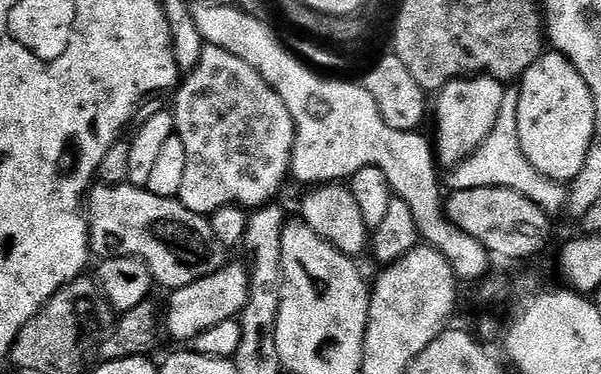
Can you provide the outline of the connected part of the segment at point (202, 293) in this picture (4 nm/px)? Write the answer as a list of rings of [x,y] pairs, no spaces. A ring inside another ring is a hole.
[[[226,264],[215,275],[207,275],[182,289],[174,289],[168,294],[169,310],[163,313],[163,329],[177,341],[196,342],[203,331],[216,327],[218,323],[227,323],[240,318],[247,307],[249,298],[249,270],[244,264]]]

